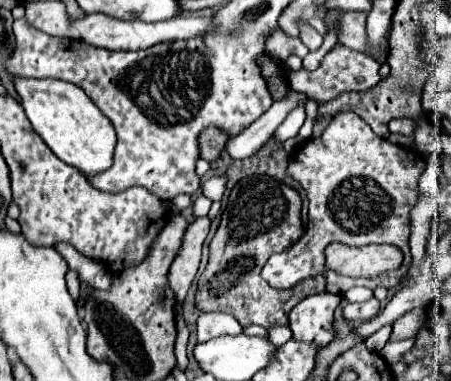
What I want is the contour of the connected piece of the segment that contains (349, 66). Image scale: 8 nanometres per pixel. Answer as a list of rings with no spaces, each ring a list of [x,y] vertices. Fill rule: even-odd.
[[[335,44],[333,50],[323,58],[321,66],[315,72],[301,72],[299,70],[299,72],[289,74],[291,90],[307,94],[319,102],[329,102],[343,92],[367,92],[369,88],[377,86],[379,82],[381,82],[379,64],[371,56],[355,52],[343,44]]]

